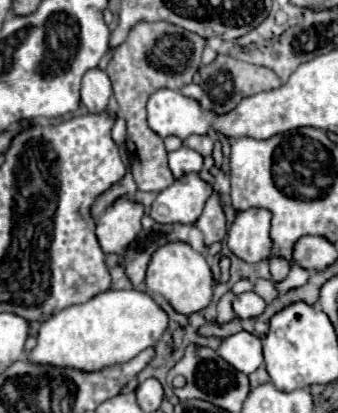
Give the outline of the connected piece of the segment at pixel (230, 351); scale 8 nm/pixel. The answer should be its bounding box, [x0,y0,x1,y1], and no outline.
[218,331,262,375]

